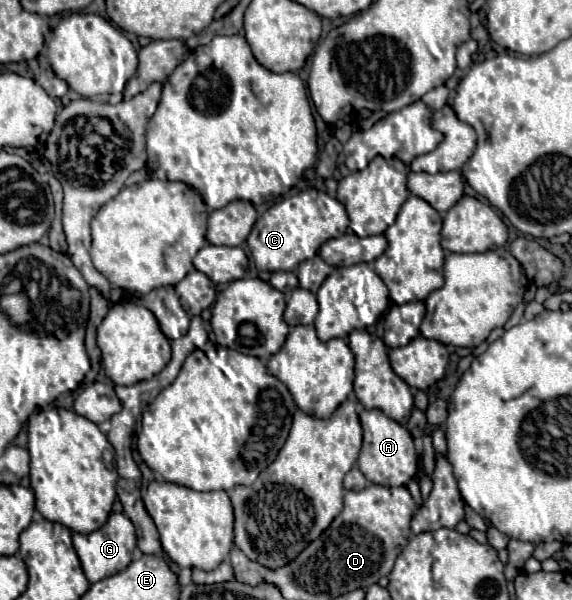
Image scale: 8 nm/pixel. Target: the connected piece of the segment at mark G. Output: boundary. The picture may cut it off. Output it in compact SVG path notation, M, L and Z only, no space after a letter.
M111 514L103 528L89 532L89 534L77 534L75 532L73 534L73 546L75 546L75 552L81 560L81 566L85 570L87 580L93 584L93 582L99 582L101 578L107 578L107 576L113 576L117 572L125 570L125 566L133 558L137 538L135 538L133 524L129 522L129 518L125 514Z

